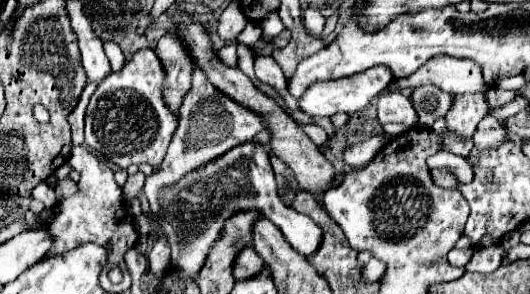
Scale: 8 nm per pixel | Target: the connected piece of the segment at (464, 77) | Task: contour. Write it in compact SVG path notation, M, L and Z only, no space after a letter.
M435 57L425 63L419 71L409 77L395 79L389 83L387 89L400 90L415 88L420 85L437 85L439 89L451 95L463 93L483 93L487 89L481 69L469 59L455 59L455 57Z

